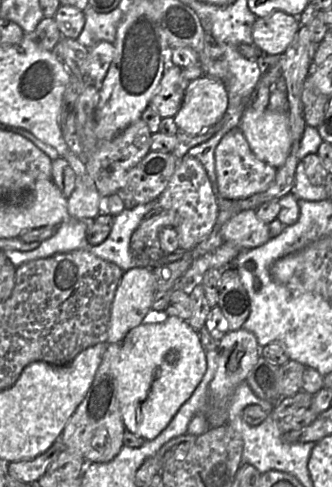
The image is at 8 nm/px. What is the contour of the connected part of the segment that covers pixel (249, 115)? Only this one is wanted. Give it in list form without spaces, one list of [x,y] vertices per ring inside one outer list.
[[[247,108],[239,122],[251,150],[263,162],[280,168],[292,149],[289,115],[287,112]]]

